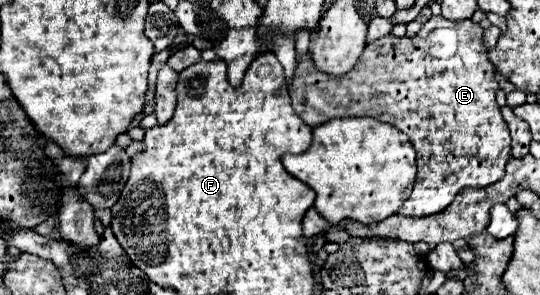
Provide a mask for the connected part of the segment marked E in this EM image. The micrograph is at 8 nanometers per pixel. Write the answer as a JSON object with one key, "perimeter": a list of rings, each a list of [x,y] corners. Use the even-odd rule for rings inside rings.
{"perimeter":[[[432,16],[414,38],[396,38],[386,34],[368,44],[356,62],[356,68],[340,80],[324,76],[312,68],[312,60],[306,54],[296,66],[296,76],[288,88],[294,112],[310,126],[320,126],[330,118],[342,116],[372,116],[388,122],[410,136],[418,154],[418,176],[410,198],[400,206],[400,216],[432,216],[452,204],[456,194],[464,188],[486,188],[504,176],[504,168],[510,154],[510,132],[496,104],[496,68],[486,56],[483,44],[484,30],[472,20],[460,24]]]}

